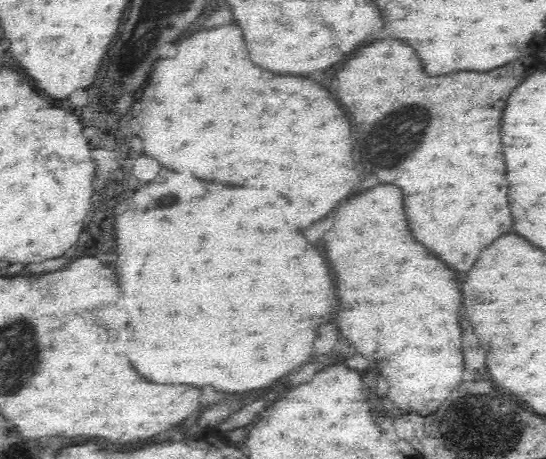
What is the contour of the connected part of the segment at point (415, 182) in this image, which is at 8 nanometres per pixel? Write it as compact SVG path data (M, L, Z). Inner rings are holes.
M396 39L376 41L374 45L360 49L356 57L348 59L344 69L336 73L340 103L352 109L352 117L356 121L360 119L358 125L364 123L364 133L368 131L368 136L362 135L362 139L366 139L366 143L362 143L364 148L355 148L358 147L356 143L353 153L357 155L358 151L364 151L365 156L371 155L369 152L372 151L372 156L366 161L365 157L364 161L355 161L356 169L362 166L366 175L378 177L378 183L402 189L404 215L414 239L436 255L448 269L456 271L458 279L470 271L484 247L512 229L508 187L504 187L502 193L502 177L506 169L500 143L500 117L510 91L522 83L526 75L530 75L530 71L518 59L488 73L458 71L442 77L428 77L422 75L422 65L414 51Z

